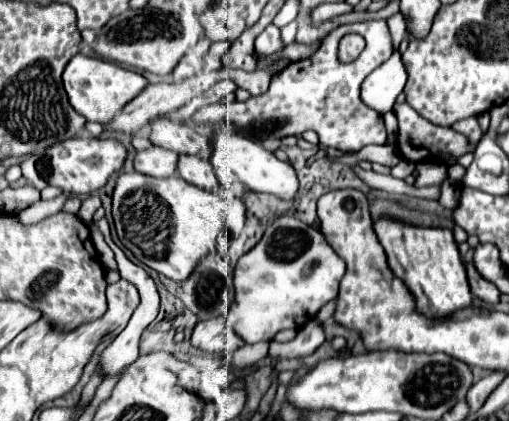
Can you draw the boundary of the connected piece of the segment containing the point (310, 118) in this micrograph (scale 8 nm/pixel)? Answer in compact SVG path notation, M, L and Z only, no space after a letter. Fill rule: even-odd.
M384 19L342 25L322 41L320 49L310 59L290 63L286 69L276 73L266 93L250 97L244 103L236 101L228 107L220 107L218 121L230 119L242 135L250 135L252 139L258 139L258 135L260 139L282 139L288 135L302 135L312 129L318 133L324 147L340 149L344 153L356 153L370 143L382 145L386 143L384 119L378 111L362 103L360 85L366 75L374 71L376 63L380 65L390 59L392 51L392 37ZM346 33L360 33L366 39L364 51L352 63L342 63L338 59L338 43Z

